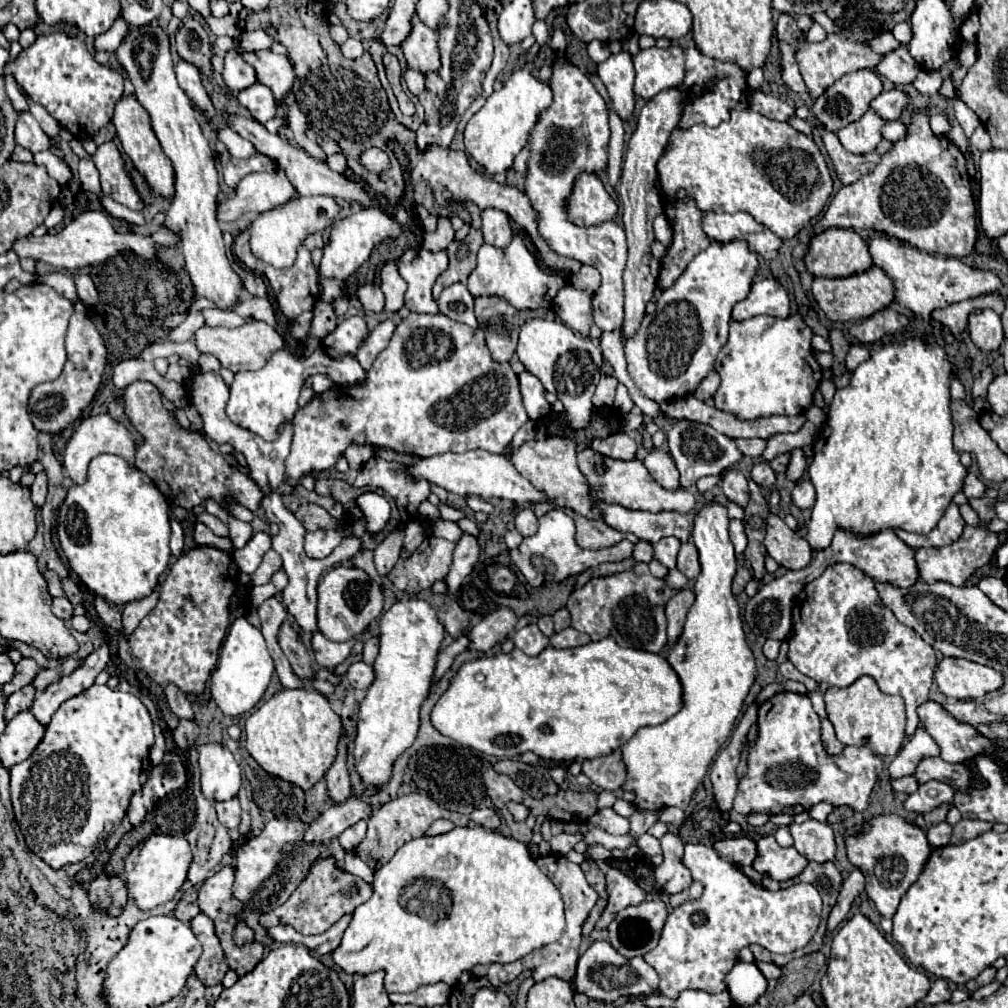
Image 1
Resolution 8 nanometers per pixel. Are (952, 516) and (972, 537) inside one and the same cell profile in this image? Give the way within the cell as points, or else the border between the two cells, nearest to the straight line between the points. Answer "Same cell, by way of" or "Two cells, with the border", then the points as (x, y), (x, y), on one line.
Two cells, with the border (915, 550), (930, 547), (940, 548), (945, 547), (946, 545), (951, 545), (962, 536), (965, 526), (967, 526)

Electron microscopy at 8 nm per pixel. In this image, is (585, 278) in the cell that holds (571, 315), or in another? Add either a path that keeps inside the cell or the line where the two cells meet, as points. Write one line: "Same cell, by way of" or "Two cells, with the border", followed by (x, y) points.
Two cells, with the border (569, 282), (574, 287), (576, 287), (576, 289), (583, 289), (584, 291), (589, 291), (593, 294)

